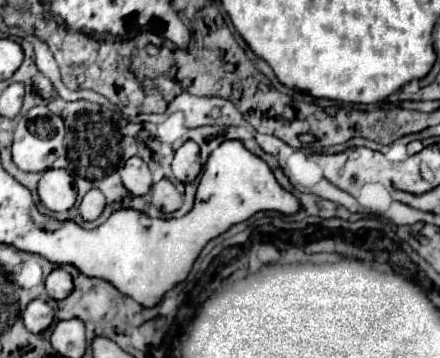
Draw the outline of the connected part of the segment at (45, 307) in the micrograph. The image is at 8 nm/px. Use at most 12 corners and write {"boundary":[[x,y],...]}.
{"boundary":[[32,300],[24,312],[24,326],[38,334],[54,320],[44,300]]}

